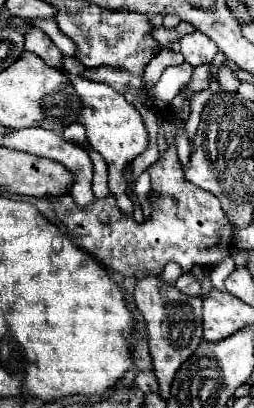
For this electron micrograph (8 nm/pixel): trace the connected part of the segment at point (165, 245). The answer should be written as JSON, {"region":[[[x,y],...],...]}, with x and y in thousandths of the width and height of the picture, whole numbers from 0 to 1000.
{"region":[[[657,287],[642,292],[642,316],[665,346],[665,370],[642,375],[634,390],[579,419],[594,429],[602,468],[634,468],[650,488],[634,488],[618,507],[594,507],[602,527],[587,542],[539,547],[524,532],[476,527],[437,478],[421,488],[374,488],[374,498],[350,507],[303,507],[280,478],[201,483],[201,498],[217,498],[217,522],[264,566],[287,571],[358,625],[390,630],[421,654],[484,674],[626,674],[657,640],[689,640],[720,669],[744,669],[768,650],[839,659],[917,610],[925,556],[886,532],[862,488],[839,473],[791,468],[783,458],[760,458],[713,439],[713,400],[681,355],[689,306]]]}

